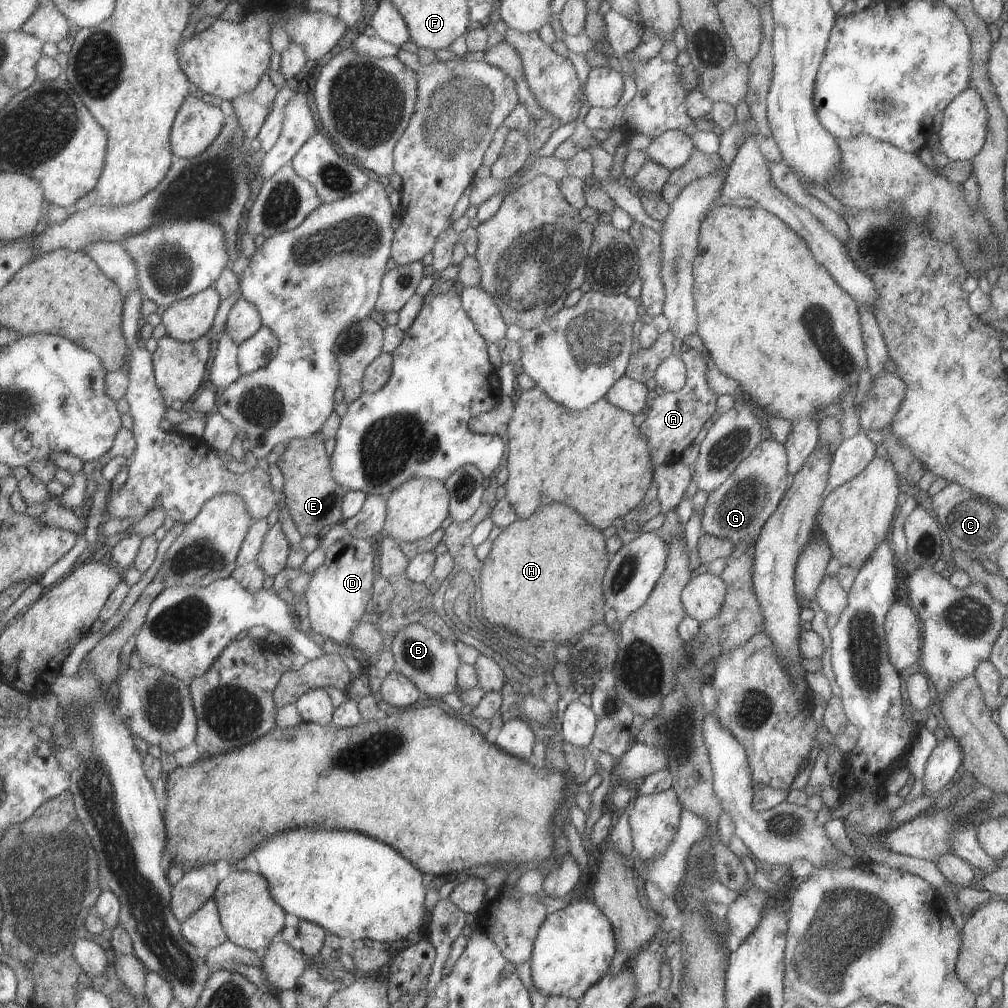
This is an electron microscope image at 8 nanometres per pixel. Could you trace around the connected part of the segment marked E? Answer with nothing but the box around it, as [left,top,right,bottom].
[278,431,348,539]

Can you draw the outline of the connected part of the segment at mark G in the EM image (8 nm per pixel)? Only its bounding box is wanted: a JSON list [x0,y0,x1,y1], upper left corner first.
[702,438,790,557]

